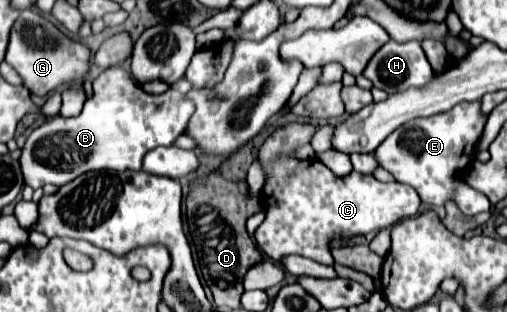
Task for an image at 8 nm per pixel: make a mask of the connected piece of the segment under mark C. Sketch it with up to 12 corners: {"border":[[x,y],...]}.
{"border":[[316,129],[274,131],[264,255],[333,266],[332,237],[368,235],[418,215],[410,185],[294,159]]}

